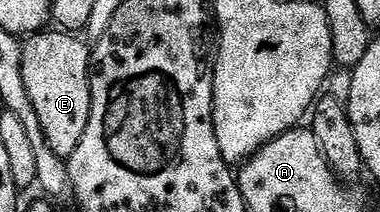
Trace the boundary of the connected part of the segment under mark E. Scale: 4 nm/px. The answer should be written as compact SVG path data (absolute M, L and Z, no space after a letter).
M64 31L49 32L35 33L24 42L23 83L27 83L27 95L31 95L31 103L35 103L35 115L39 115L39 123L43 123L43 135L51 145L51 151L67 159L75 147L79 147L91 115L91 49L80 41L80 36Z

